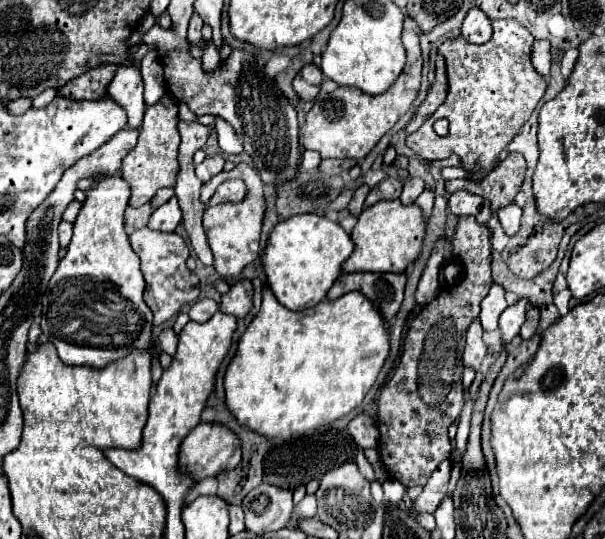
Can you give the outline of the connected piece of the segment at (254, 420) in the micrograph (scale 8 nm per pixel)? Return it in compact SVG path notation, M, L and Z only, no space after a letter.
M266 288L262 308L240 336L236 356L226 368L226 408L240 426L250 428L264 438L288 440L292 436L300 436L322 424L330 424L360 406L374 384L388 350L388 328L384 326L376 306L364 294L350 292L338 300L322 300L318 306L292 312L272 296L270 288Z

